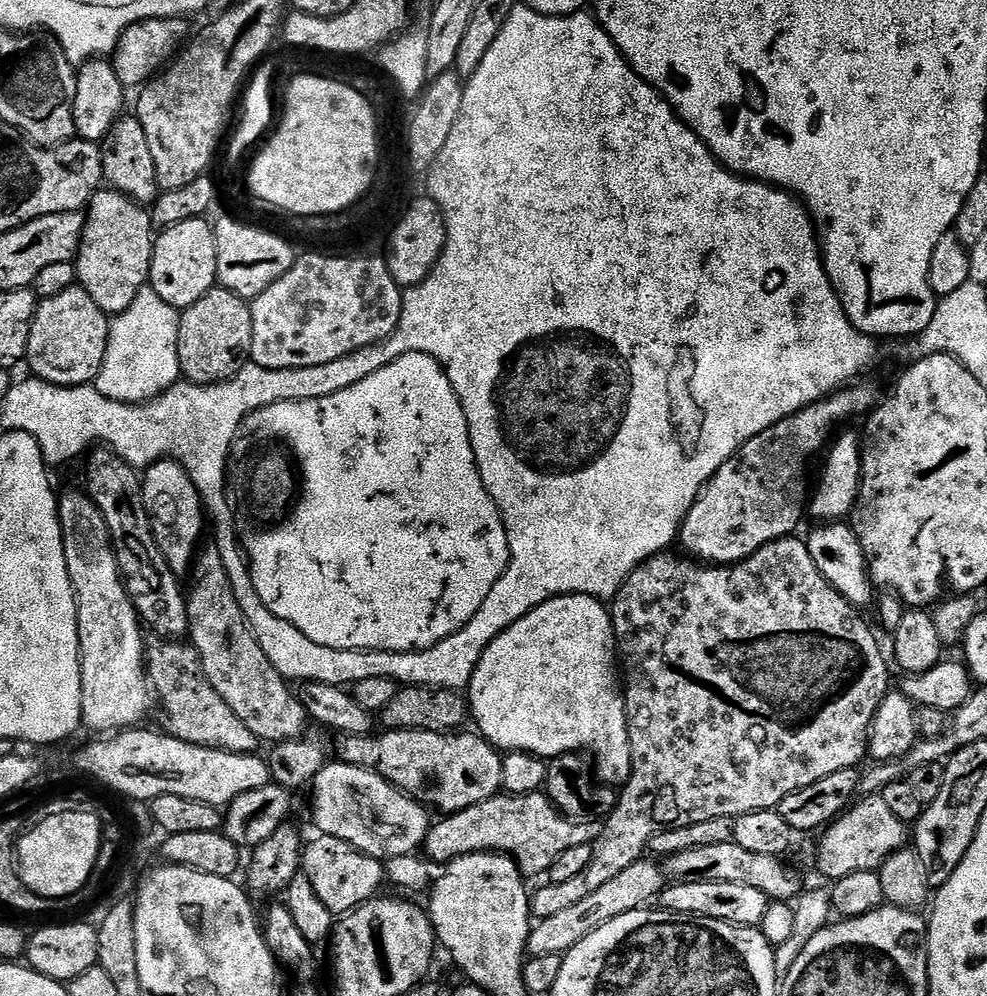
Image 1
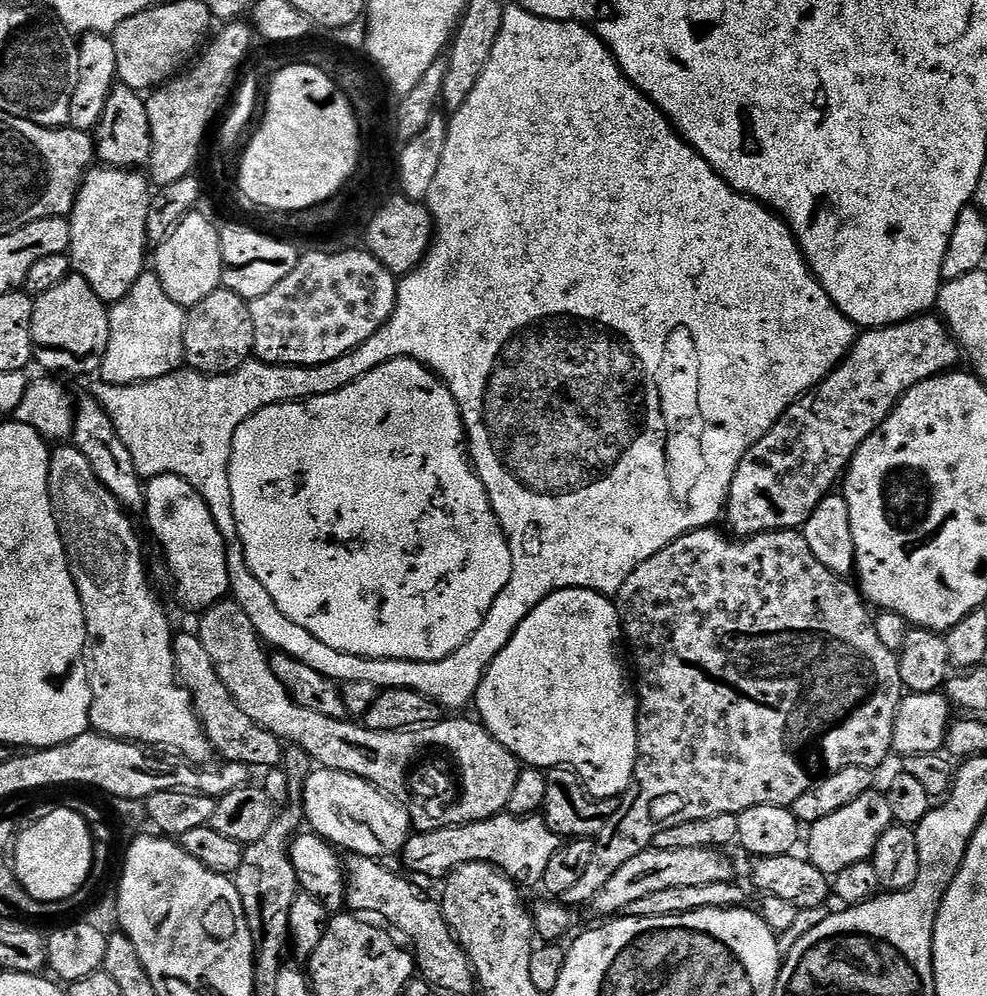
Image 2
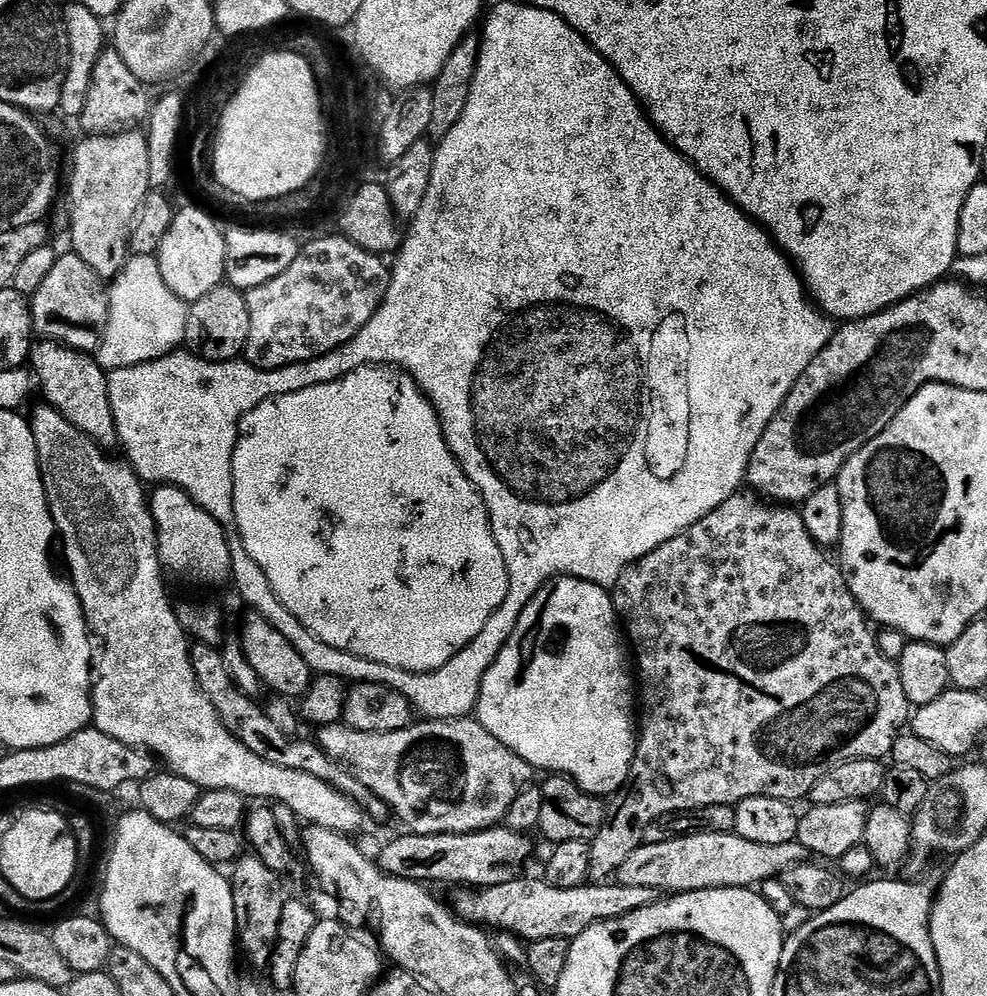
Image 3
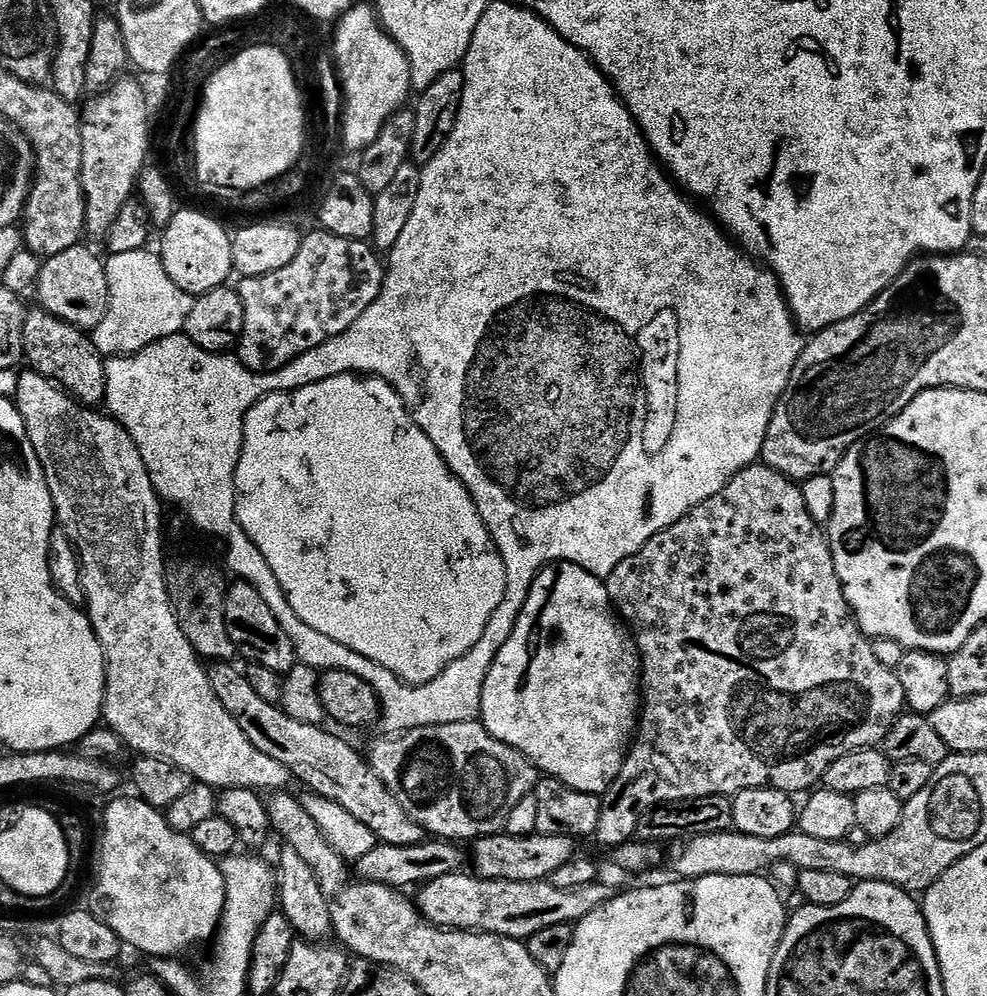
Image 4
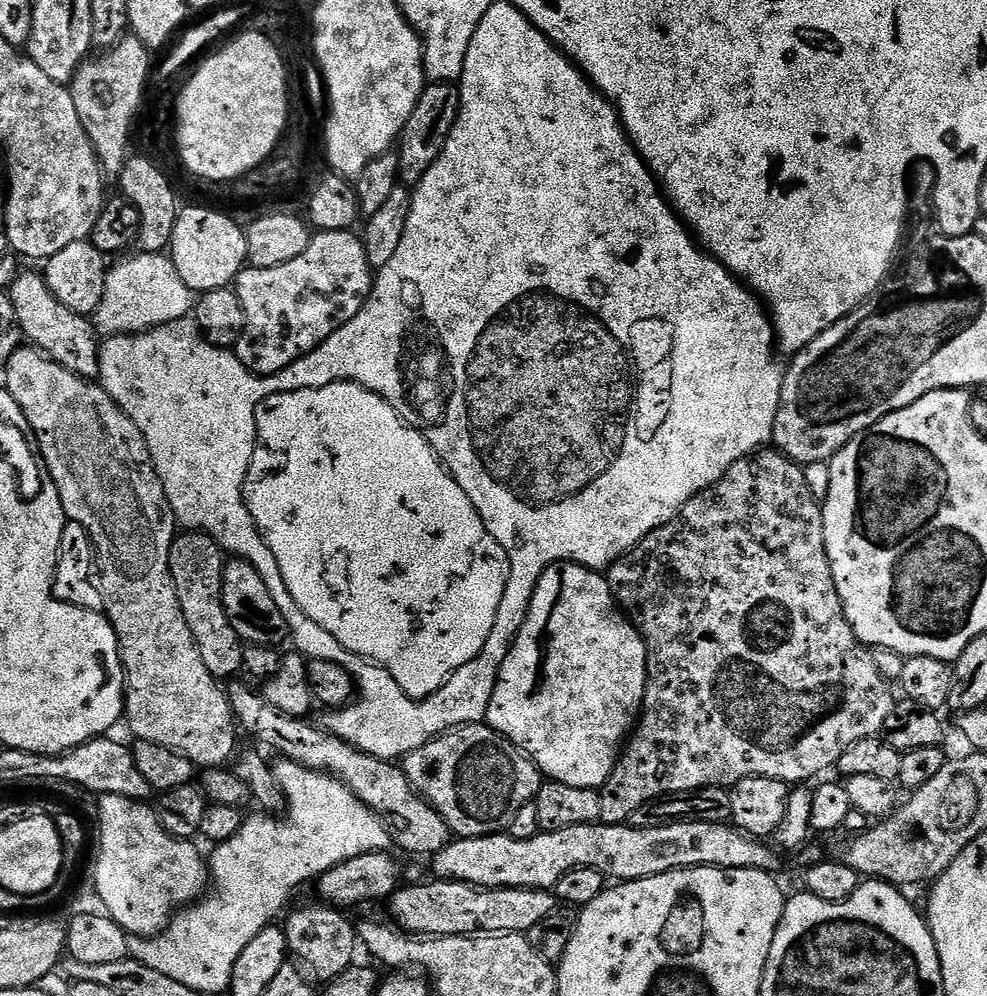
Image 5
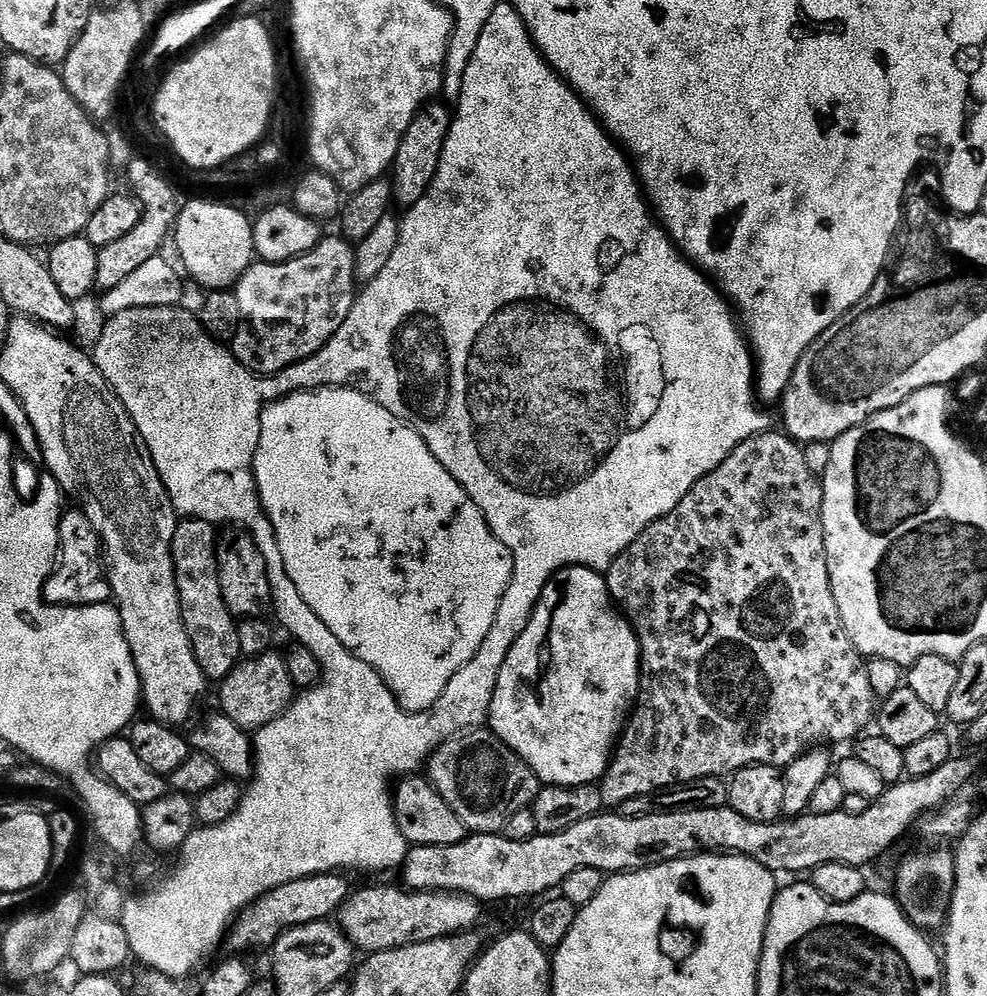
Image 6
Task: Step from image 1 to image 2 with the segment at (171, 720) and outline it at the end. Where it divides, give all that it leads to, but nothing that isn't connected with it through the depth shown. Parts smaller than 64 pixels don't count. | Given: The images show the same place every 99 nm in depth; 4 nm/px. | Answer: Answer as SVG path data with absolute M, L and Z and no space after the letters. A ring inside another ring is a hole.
M177 631L173 635L172 658L180 683L192 696L194 715L199 727L213 749L219 755L221 752L224 755L221 757L229 764L246 764L253 769L260 768L259 770L277 767L282 760L282 741L274 734L262 730L258 722L250 722L245 712L238 710L238 702L234 702L230 698L230 690L222 686L222 678L218 678L214 662L210 662L210 654L206 654L206 646L202 646L195 631Z

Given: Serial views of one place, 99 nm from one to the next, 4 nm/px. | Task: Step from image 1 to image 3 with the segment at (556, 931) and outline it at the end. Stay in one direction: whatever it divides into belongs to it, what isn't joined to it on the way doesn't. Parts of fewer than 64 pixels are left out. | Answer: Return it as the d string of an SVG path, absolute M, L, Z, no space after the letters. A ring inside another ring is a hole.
M701 830L689 836L675 836L672 840L645 844L616 871L615 879L622 886L650 886L662 894L697 892L707 888L755 889L767 880L783 877L794 866L809 863L810 853L796 839L782 842L782 846L761 846L737 836L735 832Z

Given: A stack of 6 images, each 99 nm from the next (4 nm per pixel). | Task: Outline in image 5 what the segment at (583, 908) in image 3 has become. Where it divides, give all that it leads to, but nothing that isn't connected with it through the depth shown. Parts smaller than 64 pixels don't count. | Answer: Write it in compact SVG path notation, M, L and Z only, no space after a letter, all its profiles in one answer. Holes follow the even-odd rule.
M429 879L429 884L401 886L387 901L391 923L399 931L417 938L467 936L518 932L527 934L547 916L557 911L558 901L551 891L538 888L475 888L457 880Z

